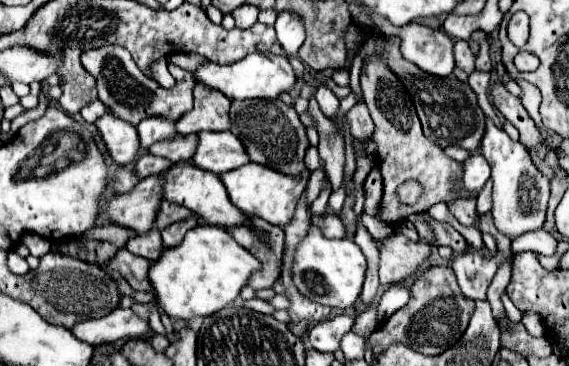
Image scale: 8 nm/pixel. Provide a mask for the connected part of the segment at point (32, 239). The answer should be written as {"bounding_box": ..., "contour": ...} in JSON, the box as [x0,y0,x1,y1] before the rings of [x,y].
{"bounding_box":[21,233,51,257],"contour":[[[25,233],[25,237],[23,237],[21,243],[27,245],[29,251],[31,251],[31,255],[35,255],[35,257],[43,257],[45,253],[51,251],[51,241],[43,239],[43,237],[37,235],[37,233]]]}

